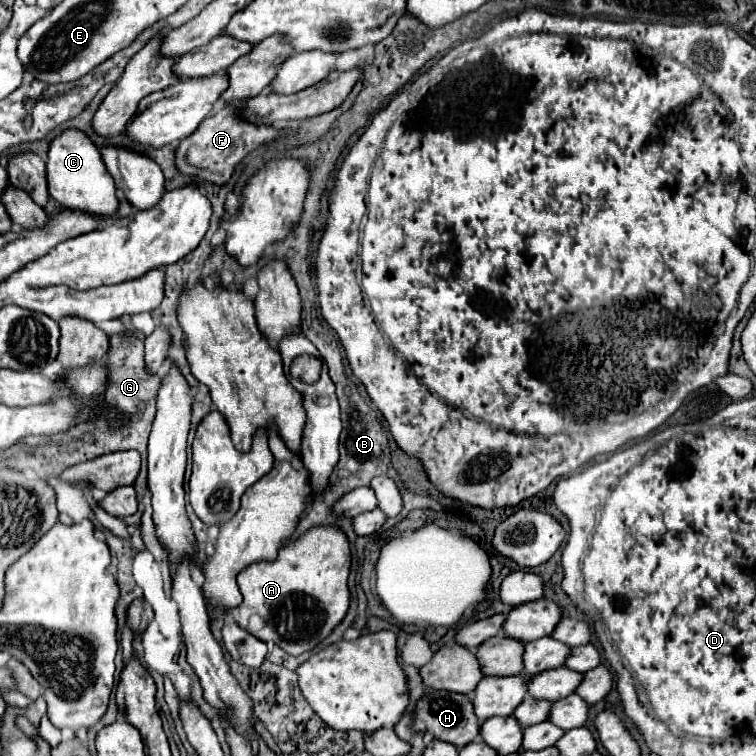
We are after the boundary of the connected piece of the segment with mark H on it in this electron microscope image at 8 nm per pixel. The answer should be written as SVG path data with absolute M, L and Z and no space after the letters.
M429 691L417 703L413 711L413 725L417 731L431 733L439 741L447 741L457 749L465 747L479 735L479 719L473 713L473 703L467 695L449 693L449 691Z

